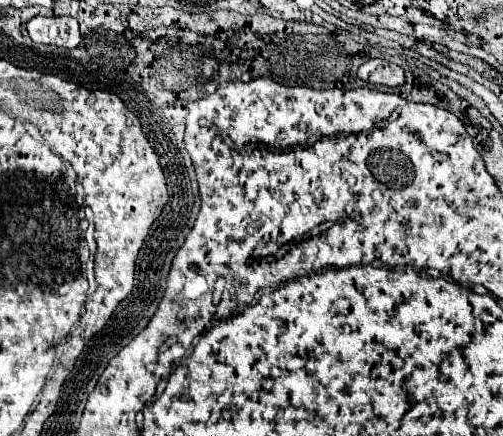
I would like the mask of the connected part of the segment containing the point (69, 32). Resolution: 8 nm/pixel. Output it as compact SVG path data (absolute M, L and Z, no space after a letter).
M34 16L28 22L28 34L34 42L54 44L58 48L76 48L80 44L78 22L70 16L58 16L58 18Z

